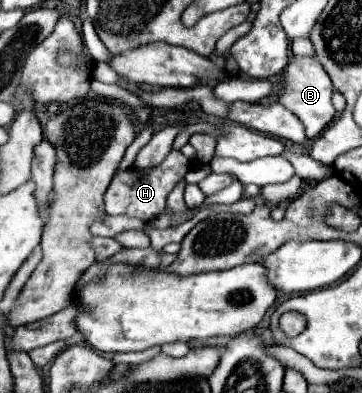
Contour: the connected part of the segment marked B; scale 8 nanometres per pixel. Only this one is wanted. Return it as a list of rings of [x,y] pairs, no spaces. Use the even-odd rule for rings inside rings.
[[[294,56],[288,68],[284,70],[284,78],[286,82],[290,82],[290,90],[286,90],[286,94],[280,94],[280,104],[284,104],[290,112],[294,112],[302,120],[308,138],[316,138],[336,116],[336,110],[332,106],[334,86],[330,84],[330,76],[322,70],[318,60]]]

